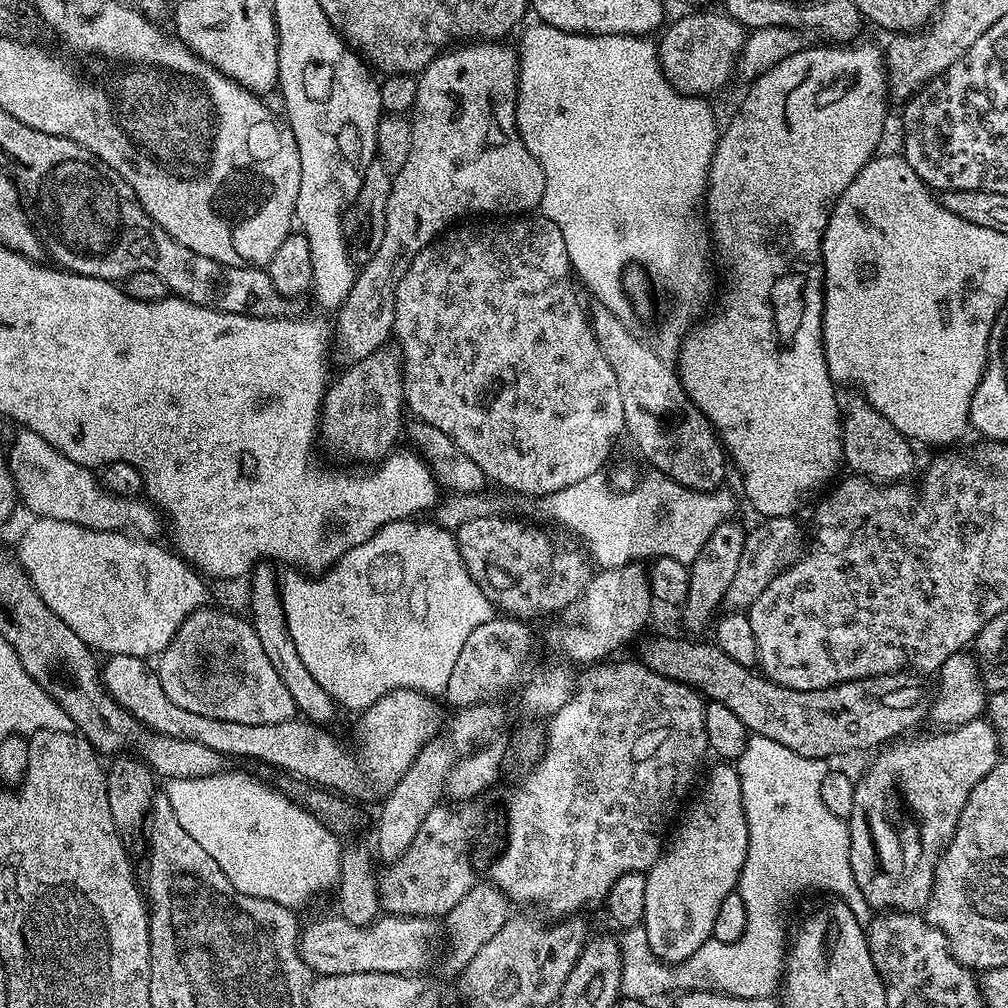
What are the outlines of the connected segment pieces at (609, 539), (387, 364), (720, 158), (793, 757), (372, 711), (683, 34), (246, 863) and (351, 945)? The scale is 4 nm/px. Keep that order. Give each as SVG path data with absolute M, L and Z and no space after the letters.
M652 470L649 473L649 476L641 475L633 488L621 492L611 487L596 488L597 481L591 479L574 482L574 486L566 486L566 490L545 496L504 494L501 500L493 504L490 497L480 492L448 494L445 500L443 497L437 503L434 515L442 527L455 530L462 526L462 522L470 522L473 518L490 518L494 513L504 514L512 508L524 510L528 507L553 516L578 535L584 536L591 559L601 569L638 562L643 559L642 556L669 556L685 566L691 565L711 532L733 515L732 496L723 490L696 492L663 476L661 472Z
M385 346L374 350L370 358L362 362L349 364L343 369L340 380L333 379L327 385L324 402L320 405L319 439L332 452L341 452L352 460L372 460L379 462L393 451L396 439L402 436L402 421L406 416L404 402L404 369L399 351L395 347Z
M852 42L847 46L805 46L798 54L790 54L774 70L751 81L748 93L736 112L736 117L728 124L728 129L719 133L716 153L708 168L706 189L706 220L710 225L710 236L714 248L724 259L724 276L728 279L728 289L724 292L724 309L709 324L697 323L681 339L678 349L678 375L685 394L696 403L696 408L712 423L720 443L727 455L736 463L738 471L744 475L744 492L760 518L769 516L797 515L796 511L808 500L811 492L816 492L839 468L842 468L843 442L841 440L842 404L836 401L837 385L832 379L824 357L824 269L820 258L820 247L832 207L836 200L854 182L854 178L877 155L876 147L884 136L884 119L888 116L890 93L884 71L884 54L872 44Z
M749 735L748 744L734 767L740 775L742 806L748 831L746 862L742 866L738 885L742 902L746 902L746 930L737 942L719 943L711 938L690 958L678 964L667 964L650 950L643 925L625 929L618 940L621 950L620 994L625 999L651 1001L662 994L679 994L683 991L720 991L736 997L766 998L773 995L772 992L779 989L786 967L786 940L784 944L780 912L784 902L798 895L803 888L829 892L832 895L829 897L846 905L850 914L854 914L854 918L858 918L862 925L867 925L874 915L862 890L858 890L858 882L854 882L854 870L850 870L850 834L847 823L830 814L822 802L822 778L826 778L830 771L829 765L823 760L802 758L802 754L794 754L794 750L786 750L786 746L770 742L770 738Z
M108 656L105 661L102 664L104 691L153 732L166 734L170 738L202 742L202 746L210 746L210 750L225 758L245 756L248 760L261 760L264 764L308 780L304 782L337 794L347 793L356 802L383 801L430 739L427 728L428 719L432 716L433 697L415 692L412 688L395 688L359 713L356 753L351 756L327 732L327 727L304 718L250 726L246 722L222 722L218 718L190 714L190 710L182 710L182 706L174 706L174 702L166 698L166 690L162 690L157 673L153 669L151 672L141 657Z
M720 10L688 12L670 24L663 29L664 37L658 40L660 71L676 92L684 96L711 97L711 92L718 91L734 76L736 62L744 51L746 29Z
M221 770L215 776L168 780L166 795L178 822L186 826L186 834L218 862L222 874L242 894L266 898L282 906L296 910L311 898L312 892L320 892L337 883L340 875L340 849L337 833L316 819L307 808L287 800L280 792L267 788L260 780L244 772Z
M381 915L373 924L354 926L350 922L316 920L305 927L298 937L298 951L309 973L317 977L363 972L399 972L420 974L436 956L442 940L442 928L427 916Z

